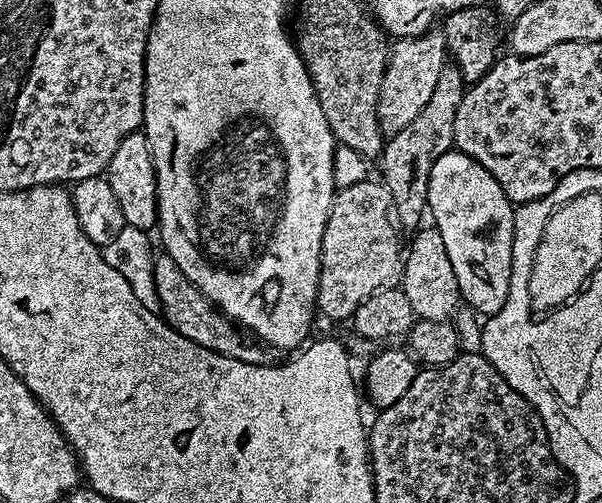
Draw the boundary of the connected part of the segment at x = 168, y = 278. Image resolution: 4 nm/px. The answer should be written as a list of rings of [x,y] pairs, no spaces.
[[[165,252],[160,253],[155,259],[155,287],[157,288],[157,296],[159,297],[161,317],[171,325],[178,337],[185,340],[193,340],[193,344],[201,344],[201,348],[215,350],[218,354],[224,354],[242,362],[263,364],[268,361],[268,351],[254,341],[251,341],[252,343],[246,342],[243,339],[245,337],[244,331],[236,323],[232,322],[230,318],[226,318],[188,280],[185,272],[181,272],[181,268],[177,268],[175,261]]]

